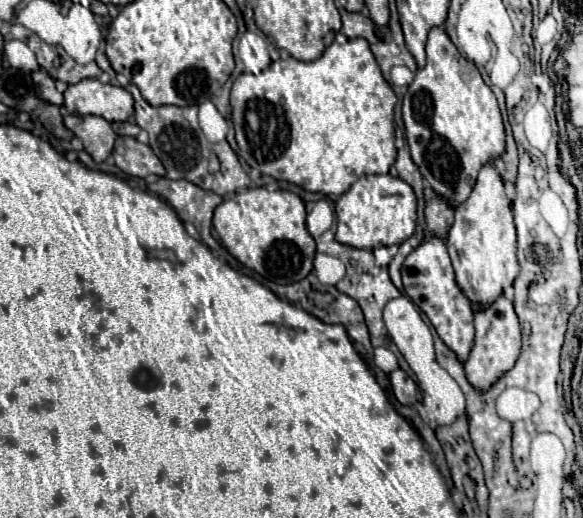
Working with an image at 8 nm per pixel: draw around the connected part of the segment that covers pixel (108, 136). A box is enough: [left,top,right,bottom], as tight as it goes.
[64,115,116,161]

